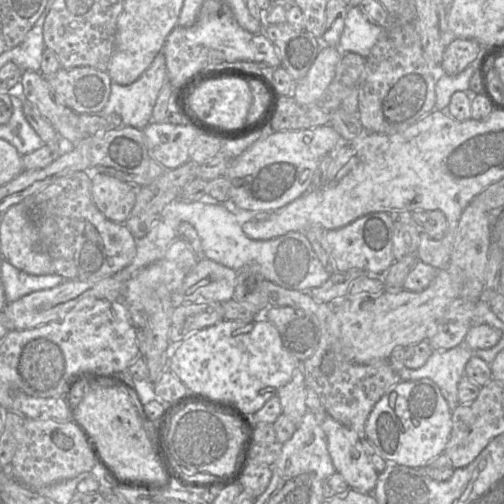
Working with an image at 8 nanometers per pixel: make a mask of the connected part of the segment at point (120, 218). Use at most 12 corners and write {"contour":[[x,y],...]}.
{"contour":[[92,174],[93,202],[107,219],[125,224],[139,187]]}

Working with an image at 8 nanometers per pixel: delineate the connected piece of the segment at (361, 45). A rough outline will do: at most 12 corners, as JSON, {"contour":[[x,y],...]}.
{"contour":[[347,11],[339,48],[367,57],[382,27]]}

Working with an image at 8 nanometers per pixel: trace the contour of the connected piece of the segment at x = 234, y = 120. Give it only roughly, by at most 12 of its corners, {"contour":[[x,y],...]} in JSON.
{"contour":[[210,78],[184,96],[198,120],[235,128],[252,103],[240,78]]}

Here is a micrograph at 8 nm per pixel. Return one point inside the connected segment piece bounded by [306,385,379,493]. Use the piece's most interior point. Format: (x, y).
(349, 458)

